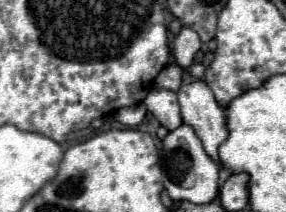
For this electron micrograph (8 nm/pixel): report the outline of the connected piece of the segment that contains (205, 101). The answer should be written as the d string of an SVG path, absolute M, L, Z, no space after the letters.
M188 71L182 75L178 103L182 119L194 127L206 153L218 161L218 145L226 139L224 107L220 107L210 87L202 79L188 75Z

